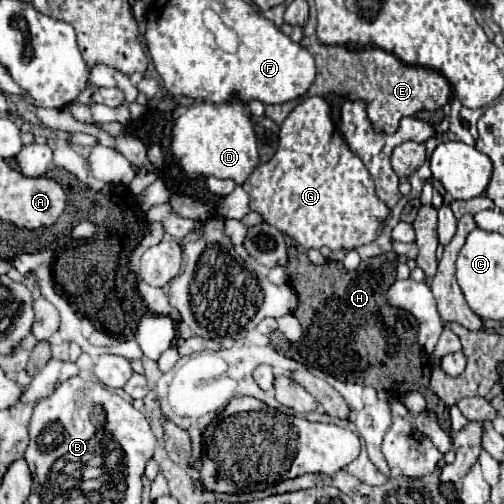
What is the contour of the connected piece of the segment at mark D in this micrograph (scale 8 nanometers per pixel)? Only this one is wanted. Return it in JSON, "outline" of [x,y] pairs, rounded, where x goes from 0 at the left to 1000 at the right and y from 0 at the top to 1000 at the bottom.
{"outline":[[[476,200],[440,204],[440,208],[397,204],[373,212],[369,224],[353,232],[341,256],[337,300],[345,304],[369,347],[377,351],[421,347],[429,355],[460,355],[468,367],[480,367],[516,323],[508,264]]]}

